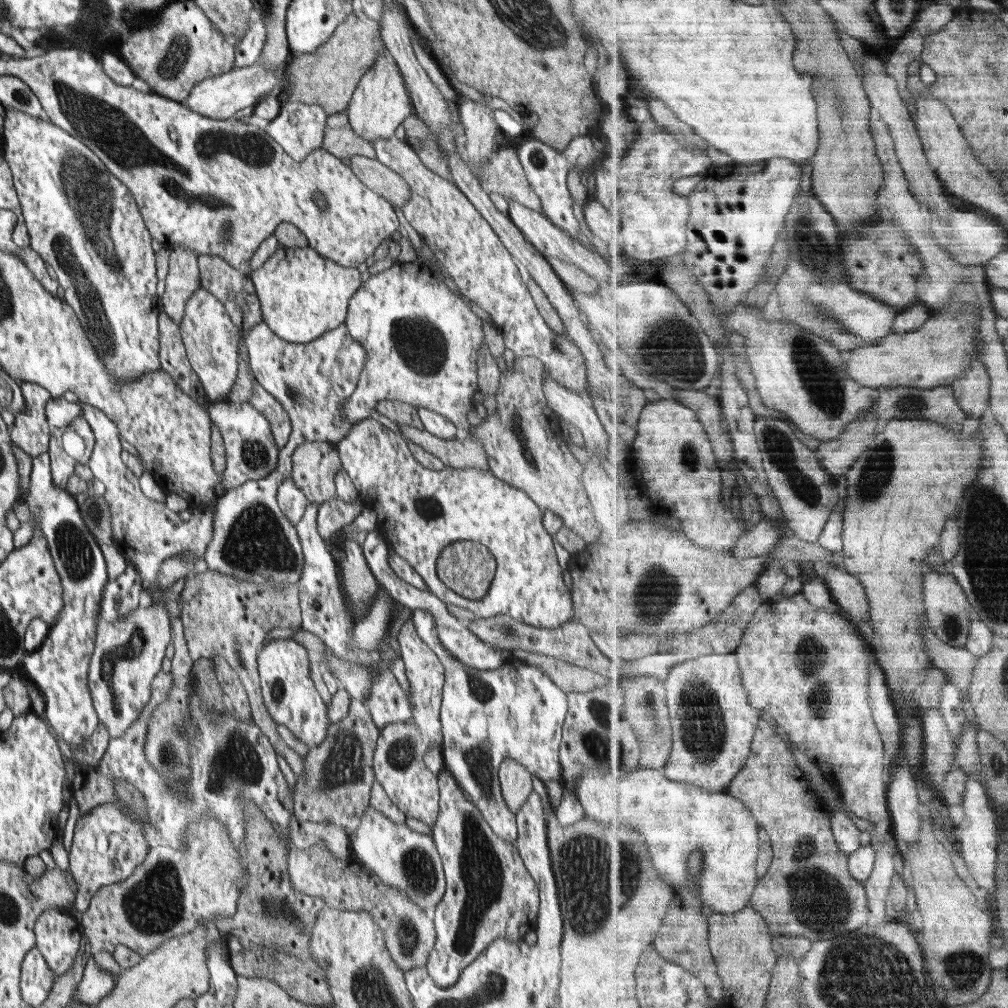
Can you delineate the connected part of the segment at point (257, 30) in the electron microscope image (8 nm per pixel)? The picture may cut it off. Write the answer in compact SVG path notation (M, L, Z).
M255 16L249 25L248 32L244 35L244 39L235 44L236 59L234 59L232 70L246 68L246 66L256 63L259 60L260 51L264 47L264 41L266 41L264 22L261 17Z

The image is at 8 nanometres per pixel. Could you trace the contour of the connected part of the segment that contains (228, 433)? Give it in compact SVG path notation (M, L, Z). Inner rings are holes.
M215 402L208 411L212 424L222 434L226 448L226 467L222 473L224 488L227 490L238 488L247 480L258 480L269 476L276 468L280 449L274 442L272 428L266 416L247 403Z

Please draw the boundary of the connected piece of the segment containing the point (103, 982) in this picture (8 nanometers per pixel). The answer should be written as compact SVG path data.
M90 957L89 964L84 969L83 980L80 987L76 987L74 993L80 1001L86 1004L94 1004L102 1000L104 996L108 996L112 988L116 986L116 975L108 969L102 969L96 959Z

